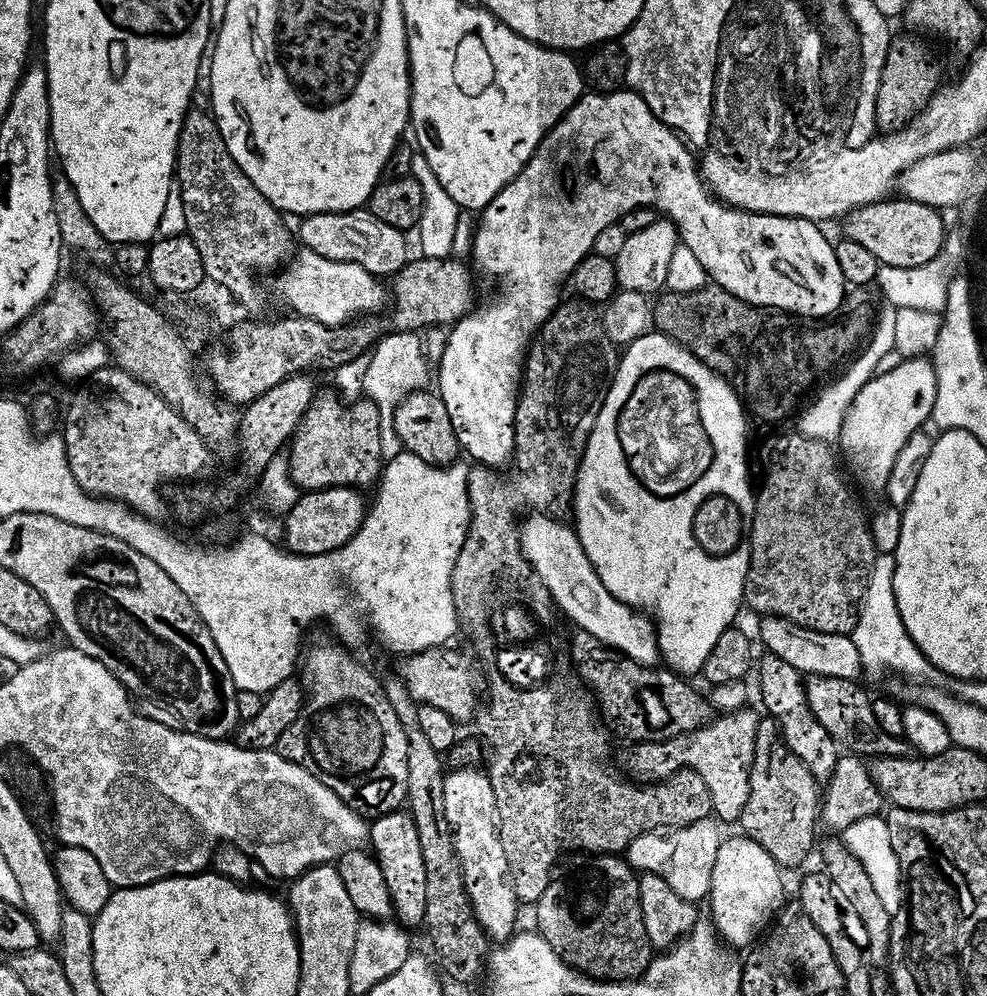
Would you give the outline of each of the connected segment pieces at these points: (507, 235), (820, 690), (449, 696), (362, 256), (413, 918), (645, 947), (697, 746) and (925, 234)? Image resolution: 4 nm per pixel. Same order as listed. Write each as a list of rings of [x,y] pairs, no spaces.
[[[631,90],[589,91],[587,94],[581,95],[576,105],[544,135],[542,142],[534,150],[534,154],[528,159],[526,166],[522,166],[520,173],[506,186],[502,186],[502,190],[498,190],[498,194],[494,194],[492,201],[479,213],[480,221],[477,222],[476,233],[472,236],[473,261],[471,260],[471,263],[479,275],[481,272],[482,275],[496,280],[497,292],[485,304],[477,303],[472,311],[467,312],[461,320],[457,320],[447,329],[448,341],[445,342],[444,353],[440,356],[440,369],[437,372],[435,369],[434,372],[434,384],[437,384],[435,387],[438,389],[438,395],[446,406],[446,414],[450,414],[450,422],[456,435],[457,445],[463,451],[465,448],[476,459],[473,461],[477,465],[496,470],[499,464],[504,464],[507,460],[509,463],[513,459],[516,446],[516,397],[520,394],[524,357],[531,345],[532,337],[540,331],[543,324],[556,311],[562,300],[560,283],[563,280],[565,283],[578,266],[578,262],[582,262],[582,258],[593,251],[595,238],[598,234],[606,226],[619,222],[627,212],[640,207],[655,208],[657,213],[663,214],[671,220],[676,225],[679,239],[686,246],[690,246],[690,250],[694,250],[698,262],[702,262],[709,281],[718,285],[722,290],[742,298],[753,308],[787,312],[801,318],[828,318],[839,313],[840,303],[843,302],[846,295],[846,285],[842,278],[842,270],[838,270],[838,258],[834,258],[833,241],[824,237],[824,232],[820,229],[823,227],[819,223],[802,220],[798,216],[768,216],[764,212],[743,212],[741,208],[725,204],[723,200],[713,195],[708,185],[705,184],[704,177],[700,174],[697,157],[690,151],[689,145],[653,114],[648,103],[638,93]]]
[[[829,676],[807,677],[804,681],[804,689],[806,698],[810,702],[810,710],[814,710],[814,718],[818,718],[818,722],[823,724],[840,720],[842,731],[856,732],[856,740],[860,743],[861,753],[872,751],[872,754],[907,757],[910,752],[907,740],[899,736],[891,736],[877,728],[876,719],[872,713],[872,700],[858,685],[856,680],[842,680]]]
[[[444,646],[423,648],[420,652],[405,655],[401,659],[404,661],[400,664],[398,679],[408,691],[408,697],[415,700],[417,705],[424,704],[444,710],[455,722],[471,721],[478,712],[476,668],[472,665],[473,657],[465,652],[455,652],[452,646]]]
[[[367,210],[315,212],[313,216],[303,217],[299,224],[298,240],[300,238],[307,251],[322,254],[322,258],[354,262],[377,278],[391,277],[410,259],[405,233],[382,222],[382,218],[374,218],[374,214]]]
[[[397,810],[375,817],[368,824],[367,843],[372,844],[371,855],[375,856],[378,866],[382,866],[386,886],[390,888],[395,919],[404,926],[423,925],[426,910],[426,865],[422,862],[422,845],[418,843],[418,830],[411,811]]]
[[[576,854],[569,860],[572,860],[569,864],[559,865],[558,875],[548,881],[542,898],[536,900],[535,931],[550,942],[550,950],[554,950],[569,968],[585,972],[593,980],[626,980],[640,976],[648,969],[654,955],[646,934],[646,922],[642,922],[642,906],[638,899],[640,876],[620,854]]]
[[[747,707],[717,715],[708,724],[662,742],[639,741],[624,756],[623,771],[636,782],[655,782],[670,778],[683,768],[694,770],[710,790],[712,812],[717,821],[735,825],[750,794],[750,766],[754,758],[754,738],[760,716]]]
[[[885,198],[873,204],[863,204],[843,217],[843,235],[859,242],[865,250],[870,250],[881,265],[892,267],[923,266],[939,257],[945,251],[944,220],[937,209],[917,200]]]

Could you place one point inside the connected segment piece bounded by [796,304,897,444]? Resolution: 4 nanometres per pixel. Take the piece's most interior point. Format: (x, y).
(822, 419)

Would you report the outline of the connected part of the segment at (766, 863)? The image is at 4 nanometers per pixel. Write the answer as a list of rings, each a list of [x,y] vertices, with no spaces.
[[[743,834],[721,839],[718,858],[714,858],[712,889],[707,899],[712,900],[711,923],[721,941],[733,949],[747,949],[757,943],[758,937],[771,925],[785,903],[784,880],[774,858],[758,846],[758,842]]]

